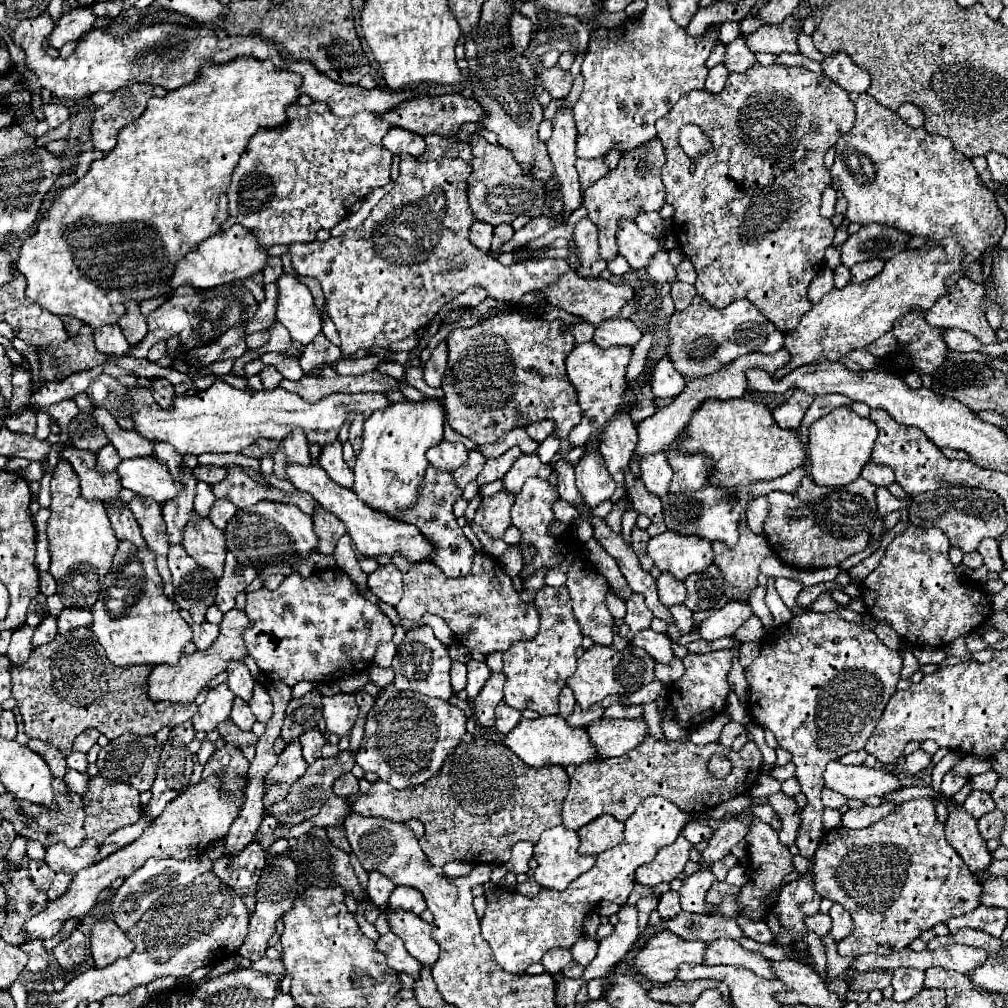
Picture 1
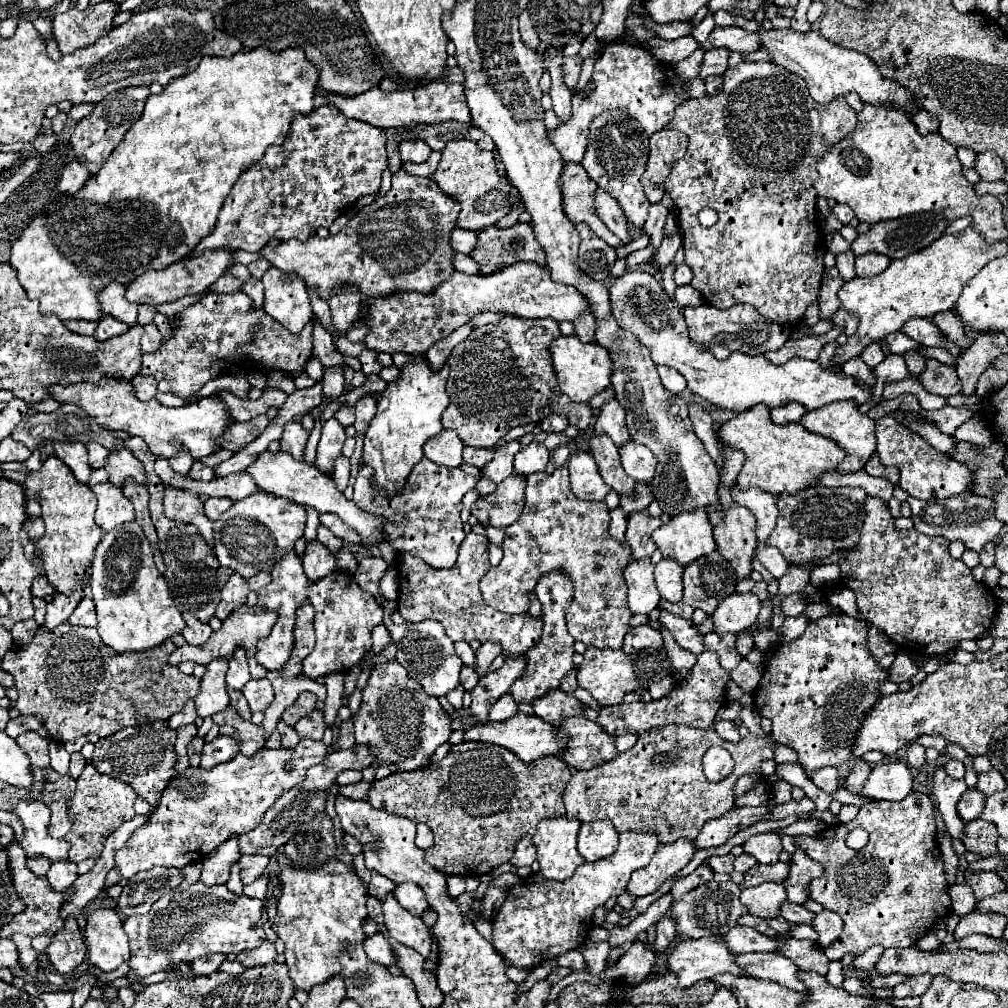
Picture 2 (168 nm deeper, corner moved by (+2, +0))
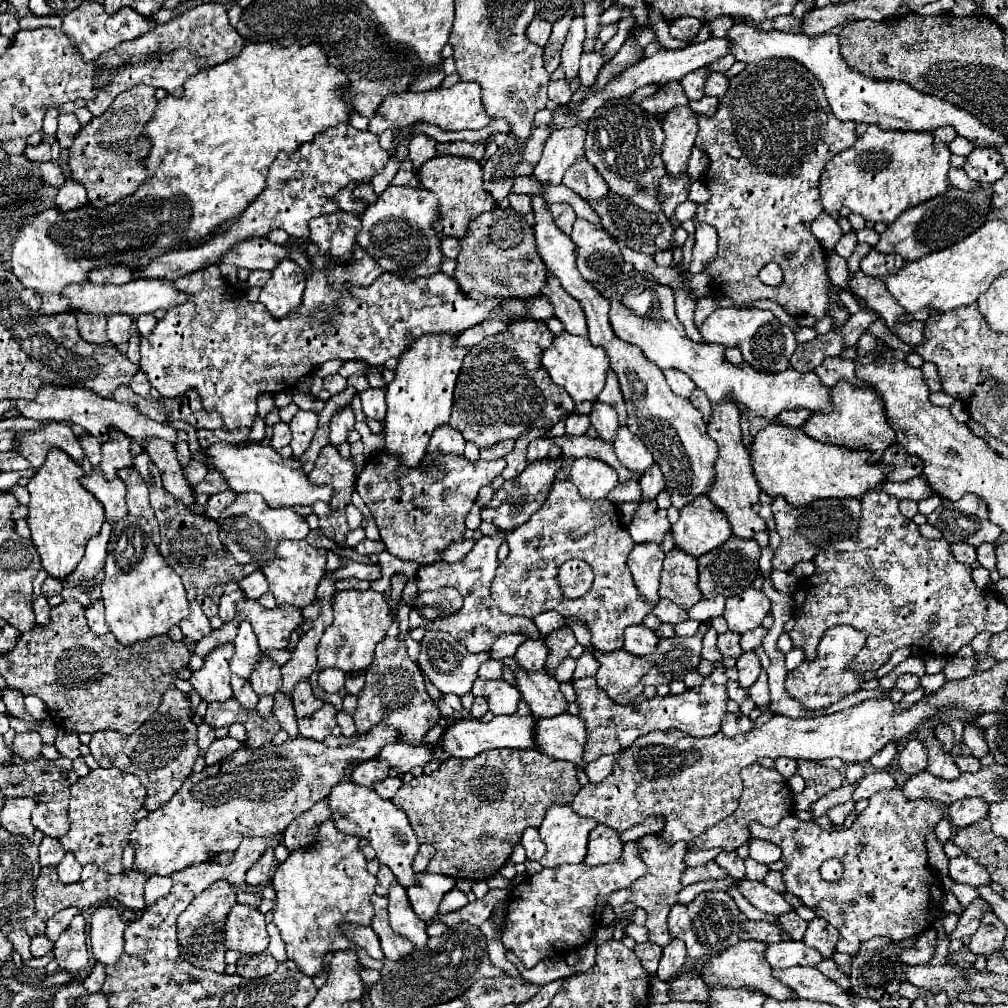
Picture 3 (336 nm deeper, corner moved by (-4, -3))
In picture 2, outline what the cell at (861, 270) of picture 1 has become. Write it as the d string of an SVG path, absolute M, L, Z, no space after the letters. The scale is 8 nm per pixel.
M868 252L864 256L856 258L856 276L860 278L870 278L876 276L880 272L884 272L890 264L890 258L884 254L876 254L876 252Z

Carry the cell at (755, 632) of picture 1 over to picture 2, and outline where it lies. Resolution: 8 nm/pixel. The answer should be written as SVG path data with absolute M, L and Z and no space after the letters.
M740 632L740 634L738 634L738 640L736 640L736 650L738 650L738 654L744 658L752 648L754 648L754 638L752 638L752 634L750 634L750 632Z

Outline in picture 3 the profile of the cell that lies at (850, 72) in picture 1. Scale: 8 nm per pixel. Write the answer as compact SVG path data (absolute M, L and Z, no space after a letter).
M748 23L732 25L728 29L728 41L734 45L730 53L736 57L736 61L742 63L758 63L762 59L770 57L792 57L806 65L822 83L826 91L826 99L830 107L834 109L834 115L842 121L854 121L854 123L874 123L882 129L902 129L902 131L934 131L938 127L954 127L960 137L966 137L972 141L974 147L992 147L998 149L1006 143L1006 137L990 127L986 127L980 119L976 119L972 113L962 111L954 107L952 103L946 103L938 97L924 95L914 91L910 85L904 85L900 81L878 81L864 77L858 71L852 71L846 61L840 55L840 43L836 35L820 35L818 39L798 35L798 33L784 33L784 31L762 31L754 29Z

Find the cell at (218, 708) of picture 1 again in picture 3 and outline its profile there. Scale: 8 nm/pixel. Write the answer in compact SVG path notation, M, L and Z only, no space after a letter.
M222 643L210 655L204 657L202 669L194 671L188 683L200 693L208 703L226 701L232 695L230 689L230 669L228 661L234 655L234 643Z

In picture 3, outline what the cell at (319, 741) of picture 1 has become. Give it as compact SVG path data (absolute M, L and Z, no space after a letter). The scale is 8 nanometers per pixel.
M324 703L312 715L298 719L300 735L316 741L324 741L324 737L330 735L334 727L336 727L336 707L332 703Z

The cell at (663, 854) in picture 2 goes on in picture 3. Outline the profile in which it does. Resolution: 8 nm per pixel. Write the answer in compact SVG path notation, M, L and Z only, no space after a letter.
M644 835L644 837L636 839L636 843L640 845L640 857L646 863L648 871L646 871L644 877L636 879L630 887L611 893L608 904L615 908L626 903L626 901L630 901L636 907L642 907L648 913L648 919L644 923L644 927L648 929L648 941L656 943L660 947L666 947L670 943L666 917L668 917L670 909L674 907L674 903L678 901L678 893L682 889L680 877L686 869L684 861L682 861L684 855L686 855L686 843L680 841L680 843L674 843L674 845L666 845L664 841L658 841L658 835Z

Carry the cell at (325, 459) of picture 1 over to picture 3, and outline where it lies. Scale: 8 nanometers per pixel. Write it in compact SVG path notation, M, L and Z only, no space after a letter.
M348 405L346 409L340 409L338 413L334 413L334 417L330 419L330 443L336 447L344 443L352 427L354 427L354 411Z

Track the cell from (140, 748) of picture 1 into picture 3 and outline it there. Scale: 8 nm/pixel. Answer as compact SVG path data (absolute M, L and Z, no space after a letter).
M168 689L152 717L132 735L118 731L98 731L92 733L88 747L90 755L100 767L116 767L140 777L142 785L148 789L144 807L148 811L156 811L182 787L184 779L192 773L192 765L200 751L196 745L196 723L190 715L190 697L178 689Z

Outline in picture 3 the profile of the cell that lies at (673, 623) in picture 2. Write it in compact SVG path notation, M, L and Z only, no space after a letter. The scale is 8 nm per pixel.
M708 629L708 633L704 635L702 659L708 659L708 661L720 661L722 659L722 653L716 647L716 637L718 637L718 633L714 629Z

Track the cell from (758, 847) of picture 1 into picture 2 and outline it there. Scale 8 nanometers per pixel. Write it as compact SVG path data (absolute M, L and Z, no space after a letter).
M762 832L756 836L750 836L744 844L742 844L744 852L752 854L760 864L776 864L778 862L778 854L782 850L782 842L780 836L774 832Z

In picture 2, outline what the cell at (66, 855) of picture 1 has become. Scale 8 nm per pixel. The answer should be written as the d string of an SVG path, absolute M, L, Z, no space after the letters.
M20 802L14 810L24 828L26 828L26 840L22 840L22 848L28 858L50 858L50 862L68 860L68 842L56 840L48 834L48 820L50 812L44 808L42 802Z

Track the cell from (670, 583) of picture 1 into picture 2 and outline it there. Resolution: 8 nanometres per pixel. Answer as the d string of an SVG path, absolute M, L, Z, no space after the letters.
M662 558L654 568L656 588L660 596L668 602L680 602L682 598L682 566L674 560Z

